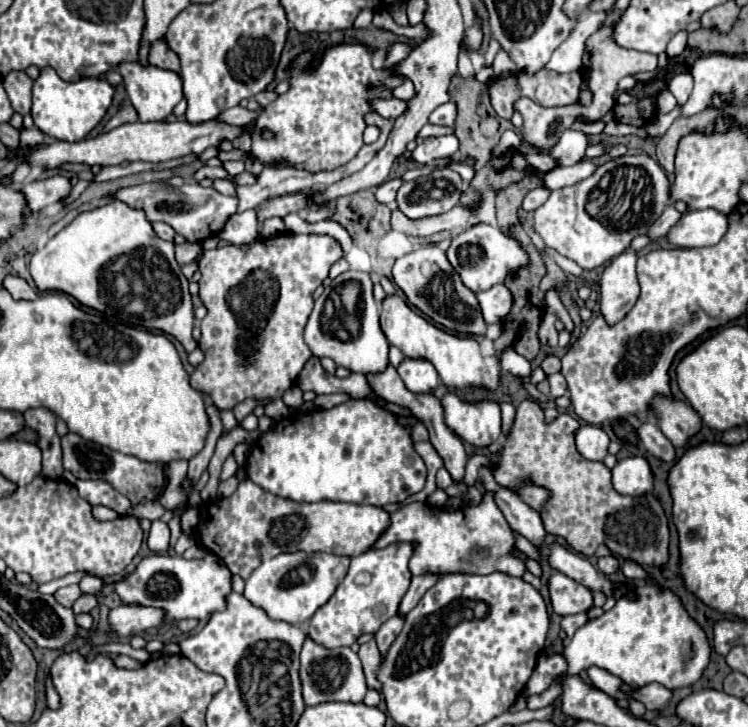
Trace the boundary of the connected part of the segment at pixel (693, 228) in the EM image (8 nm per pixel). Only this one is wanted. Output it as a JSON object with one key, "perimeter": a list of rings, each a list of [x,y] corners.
{"perimeter":[[[715,209],[687,211],[681,221],[669,231],[669,241],[679,247],[709,247],[717,245],[729,229],[729,217]]]}

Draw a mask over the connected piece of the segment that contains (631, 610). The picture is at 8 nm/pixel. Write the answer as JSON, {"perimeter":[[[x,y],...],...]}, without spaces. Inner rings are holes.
{"perimeter":[[[639,583],[635,591],[637,601],[623,597],[611,611],[577,629],[563,653],[569,665],[565,675],[573,677],[589,667],[601,667],[635,685],[659,683],[671,691],[693,685],[707,667],[711,653],[703,629],[687,615],[671,591],[661,593],[647,583]]]}

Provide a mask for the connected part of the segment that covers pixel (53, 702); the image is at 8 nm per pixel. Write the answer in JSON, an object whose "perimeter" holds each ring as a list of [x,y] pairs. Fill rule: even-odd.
{"perimeter":[[[50,675],[46,681],[46,701],[48,707],[52,710],[60,707],[60,697],[53,686]]]}

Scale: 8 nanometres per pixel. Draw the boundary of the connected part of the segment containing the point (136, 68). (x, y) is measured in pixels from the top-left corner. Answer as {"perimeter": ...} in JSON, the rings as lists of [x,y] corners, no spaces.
{"perimeter":[[[121,63],[117,65],[117,71],[123,75],[127,95],[131,99],[131,105],[135,107],[139,121],[163,121],[167,115],[173,113],[173,107],[183,99],[183,89],[181,89],[181,77],[173,71],[159,69],[153,65],[137,65],[137,63]]]}

